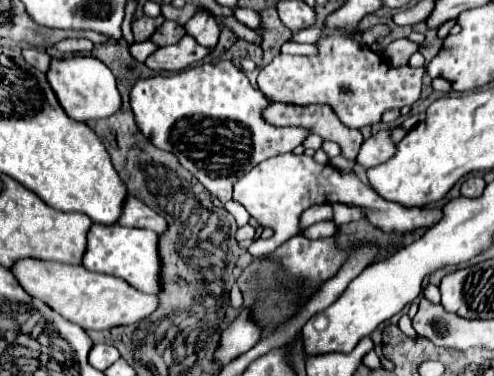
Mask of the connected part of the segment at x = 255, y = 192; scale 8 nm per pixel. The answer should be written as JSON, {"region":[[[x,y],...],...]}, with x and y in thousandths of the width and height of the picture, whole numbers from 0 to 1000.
{"region":[[[589,404],[545,420],[528,436],[520,436],[516,447],[508,447],[492,473],[484,473],[476,484],[472,532],[484,537],[488,548],[496,548],[496,559],[520,585],[524,601],[549,606],[557,617],[553,633],[545,633],[545,654],[532,670],[528,665],[520,670],[524,681],[549,676],[573,644],[581,644],[581,633],[601,628],[609,617],[609,606],[605,606],[609,569],[638,543],[723,548],[723,553],[735,559],[735,574],[743,580],[743,590],[751,601],[759,601],[775,617],[787,617],[787,622],[791,617],[828,622],[844,606],[872,606],[897,574],[893,553],[816,553],[808,543],[783,537],[783,532],[767,527],[743,489],[735,489],[711,447],[682,452],[666,436],[650,441],[617,410],[597,415]]]}

